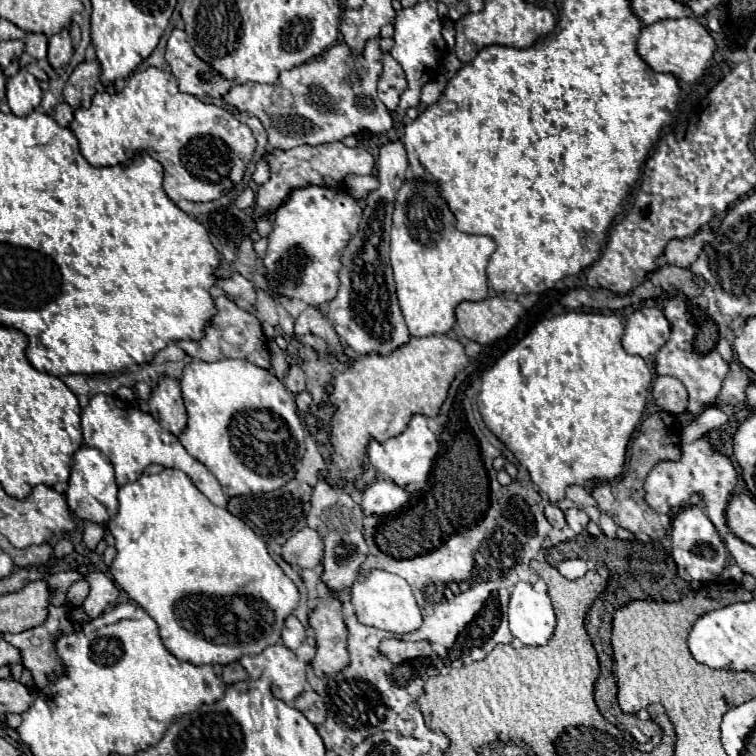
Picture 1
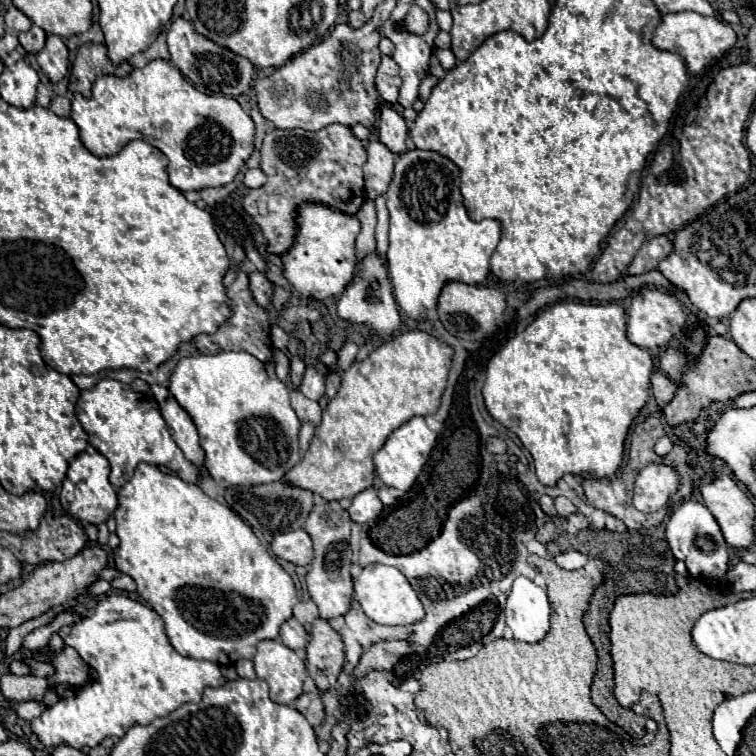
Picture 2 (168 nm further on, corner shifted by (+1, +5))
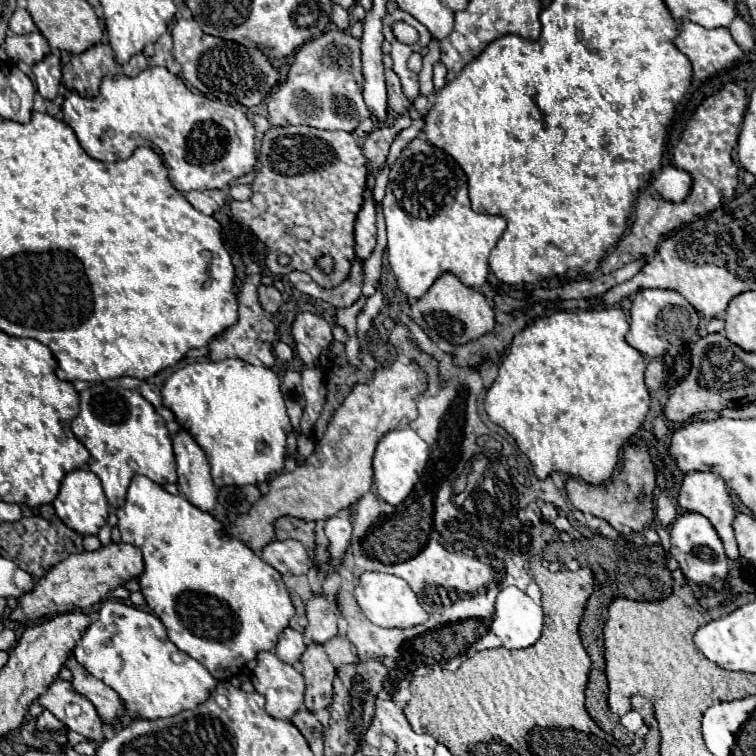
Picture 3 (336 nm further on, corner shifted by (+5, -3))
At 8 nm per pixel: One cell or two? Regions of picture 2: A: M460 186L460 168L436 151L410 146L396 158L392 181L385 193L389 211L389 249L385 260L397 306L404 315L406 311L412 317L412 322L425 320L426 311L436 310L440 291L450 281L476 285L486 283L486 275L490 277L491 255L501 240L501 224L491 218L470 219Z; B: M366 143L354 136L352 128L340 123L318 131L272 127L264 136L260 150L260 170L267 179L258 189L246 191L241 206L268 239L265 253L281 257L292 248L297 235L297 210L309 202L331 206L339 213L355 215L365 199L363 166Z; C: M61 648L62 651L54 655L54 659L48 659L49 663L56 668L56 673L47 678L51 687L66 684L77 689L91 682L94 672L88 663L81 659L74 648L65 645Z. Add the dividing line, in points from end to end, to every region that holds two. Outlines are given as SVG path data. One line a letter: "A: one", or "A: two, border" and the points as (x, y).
A: one
B: one
C: one

